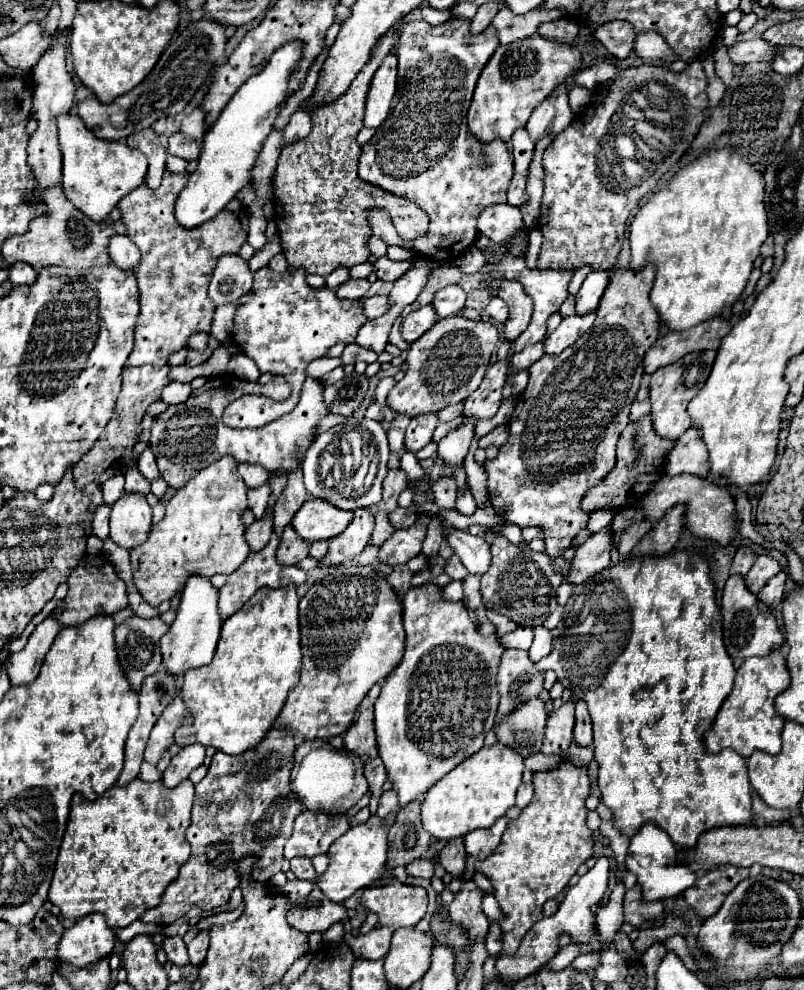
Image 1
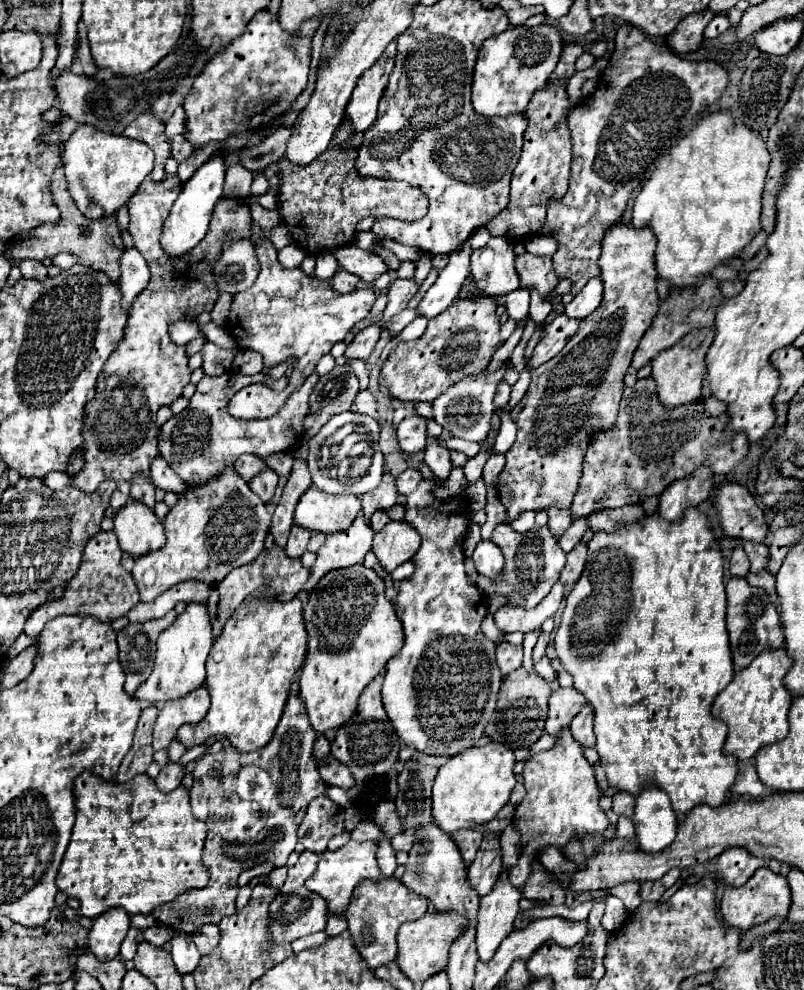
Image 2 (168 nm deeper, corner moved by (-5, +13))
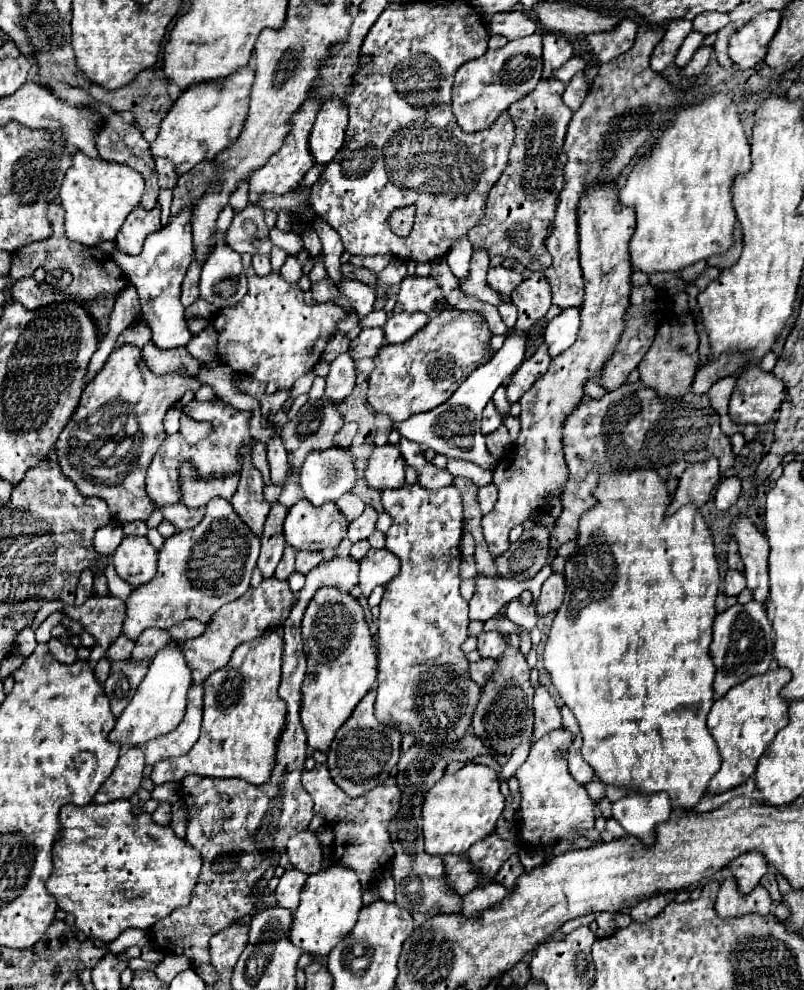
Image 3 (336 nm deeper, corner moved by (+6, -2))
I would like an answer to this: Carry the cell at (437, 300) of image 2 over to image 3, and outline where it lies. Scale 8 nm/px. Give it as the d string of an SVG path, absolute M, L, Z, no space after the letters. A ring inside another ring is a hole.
M395 312L393 316L387 318L383 332L385 332L385 342L387 344L401 344L409 340L415 332L419 332L425 324L429 322L429 314L423 312Z

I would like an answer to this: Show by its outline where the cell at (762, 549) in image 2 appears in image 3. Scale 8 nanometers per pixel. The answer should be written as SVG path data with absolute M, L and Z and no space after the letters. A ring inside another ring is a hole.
M731 540L729 542L729 552L727 552L727 564L731 570L737 570L737 572L743 572L743 560L739 556L739 550L737 550L737 542Z

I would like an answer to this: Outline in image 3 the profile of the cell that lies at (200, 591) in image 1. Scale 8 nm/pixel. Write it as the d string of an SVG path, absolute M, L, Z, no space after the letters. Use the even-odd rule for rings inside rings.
M177 646L163 648L149 666L149 672L145 680L141 682L137 694L133 696L131 704L125 708L125 712L117 718L115 728L109 734L109 742L117 742L119 746L145 746L149 740L163 736L171 730L175 730L183 716L185 716L185 702L187 702L187 690L191 688L191 670L179 652Z

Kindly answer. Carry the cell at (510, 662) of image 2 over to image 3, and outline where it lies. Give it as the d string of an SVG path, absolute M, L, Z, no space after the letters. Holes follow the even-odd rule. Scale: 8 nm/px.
M485 658L485 660L479 660L479 662L475 662L475 664L469 664L469 672L467 672L467 676L469 676L475 684L483 686L483 684L491 678L493 668L495 668L495 660Z

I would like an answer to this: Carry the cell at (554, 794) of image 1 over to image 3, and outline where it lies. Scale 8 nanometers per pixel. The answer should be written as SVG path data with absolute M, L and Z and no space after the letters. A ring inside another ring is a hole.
M565 728L549 732L541 740L535 740L527 760L517 768L515 778L521 786L519 808L519 838L539 838L541 844L555 844L559 838L577 836L577 830L591 830L595 826L595 802L589 798L585 786L577 784L567 770L567 752L573 742L573 734Z

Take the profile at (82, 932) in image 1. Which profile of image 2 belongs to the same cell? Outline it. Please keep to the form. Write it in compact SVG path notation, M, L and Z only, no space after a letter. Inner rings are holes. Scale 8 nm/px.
M110 909L94 919L88 931L88 949L98 961L110 961L118 955L120 943L130 927L130 917L124 909Z

